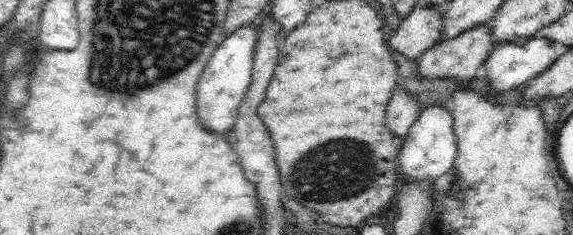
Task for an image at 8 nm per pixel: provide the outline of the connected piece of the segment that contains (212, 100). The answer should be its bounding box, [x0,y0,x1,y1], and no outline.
[197,25,257,134]

